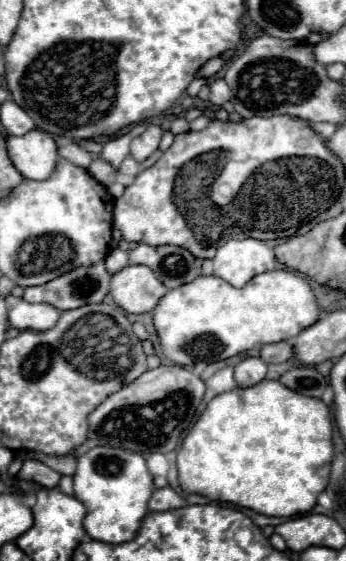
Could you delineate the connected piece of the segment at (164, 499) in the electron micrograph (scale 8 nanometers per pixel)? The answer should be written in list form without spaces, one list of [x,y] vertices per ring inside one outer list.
[[[171,486],[155,490],[149,500],[149,510],[153,512],[167,512],[173,508],[183,508],[183,506],[185,506],[185,500]]]

